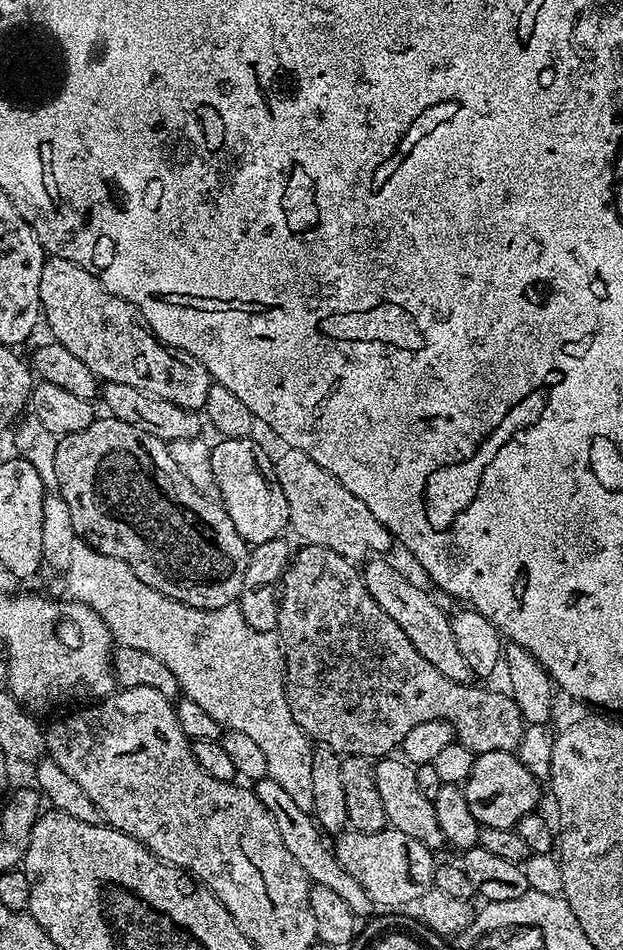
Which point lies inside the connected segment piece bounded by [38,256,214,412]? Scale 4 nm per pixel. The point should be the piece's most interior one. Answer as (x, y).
(108, 333)

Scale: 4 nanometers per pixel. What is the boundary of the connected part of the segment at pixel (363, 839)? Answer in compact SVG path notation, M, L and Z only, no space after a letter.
M391 826L374 834L345 830L335 840L336 861L346 874L351 874L358 881L366 894L370 894L373 905L380 907L381 904L381 909L400 910L403 904L415 905L418 897L433 887L437 865L437 861L432 860L433 849L418 838L410 838L410 834L402 834L402 830Z

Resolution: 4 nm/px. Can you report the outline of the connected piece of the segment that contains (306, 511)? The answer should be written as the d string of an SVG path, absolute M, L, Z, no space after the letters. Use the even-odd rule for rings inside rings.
M285 447L284 453L275 457L278 486L282 486L282 494L286 494L288 522L291 531L301 536L304 544L326 546L326 550L334 550L334 554L342 554L342 558L353 562L367 562L373 558L384 558L394 548L394 538L370 514L366 502L354 498L334 474L322 470L310 454L302 454L302 450Z

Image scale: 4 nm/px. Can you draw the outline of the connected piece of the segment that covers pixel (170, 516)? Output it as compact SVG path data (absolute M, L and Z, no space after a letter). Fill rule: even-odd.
M104 414L86 426L86 430L57 439L54 474L58 474L58 486L55 491L70 508L77 537L94 550L126 562L146 586L182 602L187 608L214 610L237 603L242 578L246 578L250 546L242 534L238 534L234 522L230 522L230 514L222 514L222 510L218 512L218 530L214 532L202 514L180 502L176 496L176 484L168 478L170 472L154 460L150 450L144 442L138 442L138 438L142 438L138 426L130 426L130 422Z

